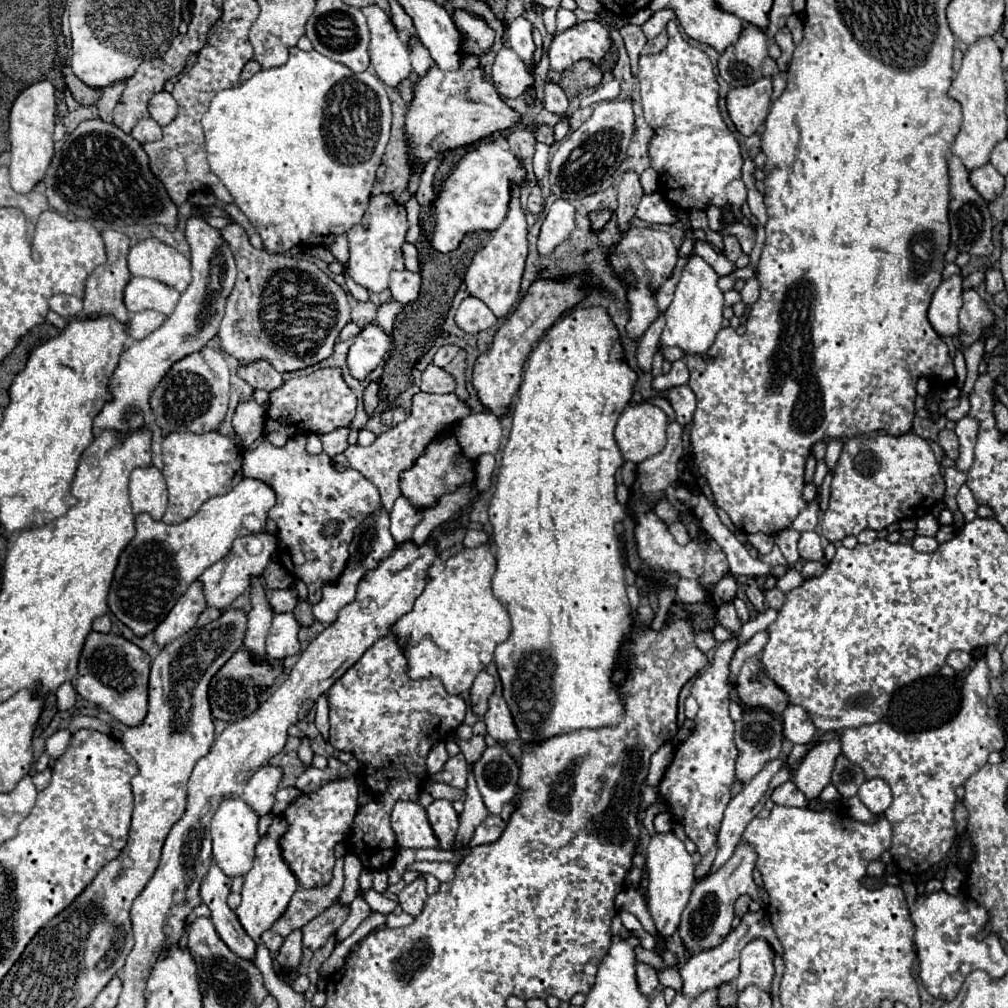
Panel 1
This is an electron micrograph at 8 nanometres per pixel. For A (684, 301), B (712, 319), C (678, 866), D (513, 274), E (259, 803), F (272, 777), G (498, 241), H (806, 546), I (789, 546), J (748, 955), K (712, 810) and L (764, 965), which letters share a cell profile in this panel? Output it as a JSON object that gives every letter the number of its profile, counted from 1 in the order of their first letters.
{"A":1,"B":1,"C":2,"D":3,"E":4,"F":4,"G":3,"H":5,"I":6,"J":7,"K":8,"L":7}

